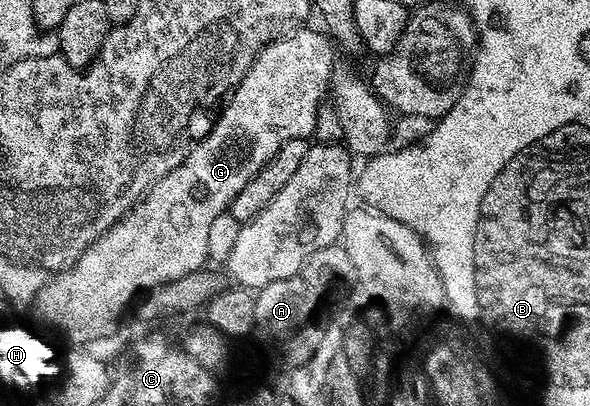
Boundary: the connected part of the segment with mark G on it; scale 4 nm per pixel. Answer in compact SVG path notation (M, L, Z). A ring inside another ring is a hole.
M301 27L297 29L296 32L291 33L291 35L289 35L288 37L283 37L282 39L278 39L277 41L271 41L271 43L269 43L269 45L266 46L265 49L260 54L258 54L258 56L256 56L256 58L254 59L254 63L251 65L251 67L248 68L248 70L246 71L246 75L241 81L239 81L239 83L236 85L236 88L233 89L232 92L228 94L226 100L223 102L222 108L219 110L219 112L215 114L214 120L212 122L212 127L211 129L208 130L208 134L206 134L205 137L199 138L199 140L197 140L195 144L193 144L191 148L189 148L188 155L187 157L185 157L181 165L179 165L178 167L174 167L174 171L170 171L162 179L158 179L155 183L153 183L152 188L149 189L148 192L145 193L144 196L141 197L140 200L137 201L136 204L133 205L132 208L129 209L127 213L125 213L123 219L121 219L121 221L119 221L118 223L114 223L112 226L110 226L108 230L106 230L106 232L104 232L104 234L102 234L101 237L99 237L98 240L94 242L91 245L91 247L89 247L89 249L86 250L85 253L82 254L75 263L73 263L72 266L70 266L70 268L59 270L59 272L57 272L55 275L49 276L52 277L49 279L49 281L47 278L47 280L45 280L43 284L41 284L40 290L37 291L36 293L34 310L36 309L37 315L40 316L41 319L44 320L45 323L48 324L50 328L61 329L61 331L64 332L65 335L68 336L70 340L77 341L77 343L80 344L77 346L80 347L87 346L89 341L98 339L102 335L110 335L111 333L114 332L116 326L121 324L123 317L120 316L122 316L123 313L127 311L128 304L130 304L132 300L133 300L132 301L133 304L133 302L135 302L137 298L147 293L148 290L156 289L158 286L165 285L166 283L170 283L174 279L182 279L182 275L190 275L190 271L198 271L199 269L205 268L206 262L209 260L208 252L206 251L206 238L208 236L208 232L210 231L210 227L212 226L212 224L214 224L214 219L218 215L222 215L223 213L229 212L230 206L232 204L232 200L234 199L234 195L238 195L238 191L242 191L242 187L246 187L246 183L250 183L250 179L254 179L254 175L258 175L258 171L262 171L262 167L266 167L266 163L270 163L270 159L274 159L274 155L278 152L278 150L280 150L280 148L282 147L282 143L284 141L289 141L290 139L308 139L311 138L313 134L315 134L316 132L316 116L318 115L318 107L325 100L326 94L329 92L330 86L332 84L332 74L334 72L334 64L332 65L332 60L335 59L336 57L335 51L337 52L337 50L334 48L333 42L329 40L329 38L325 36L325 34L321 32L319 28L317 28L318 30L308 29L308 28L309 27Z

